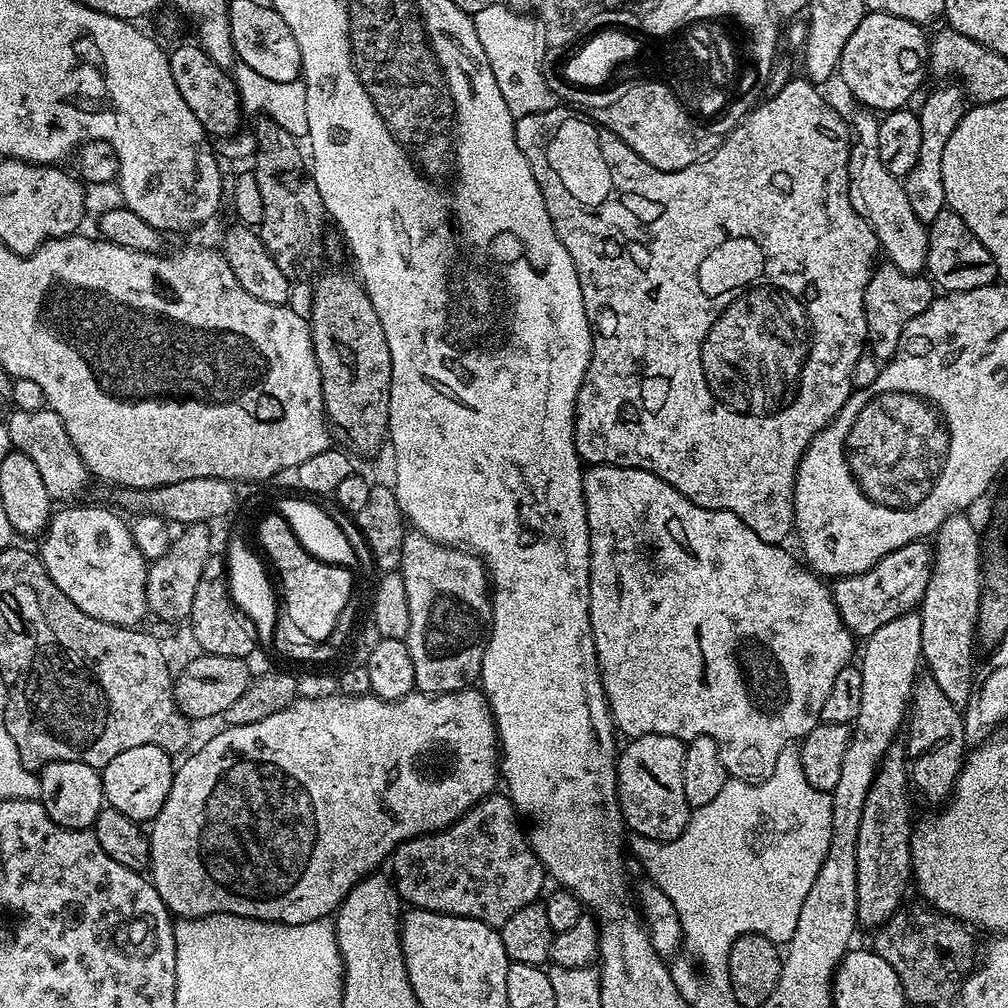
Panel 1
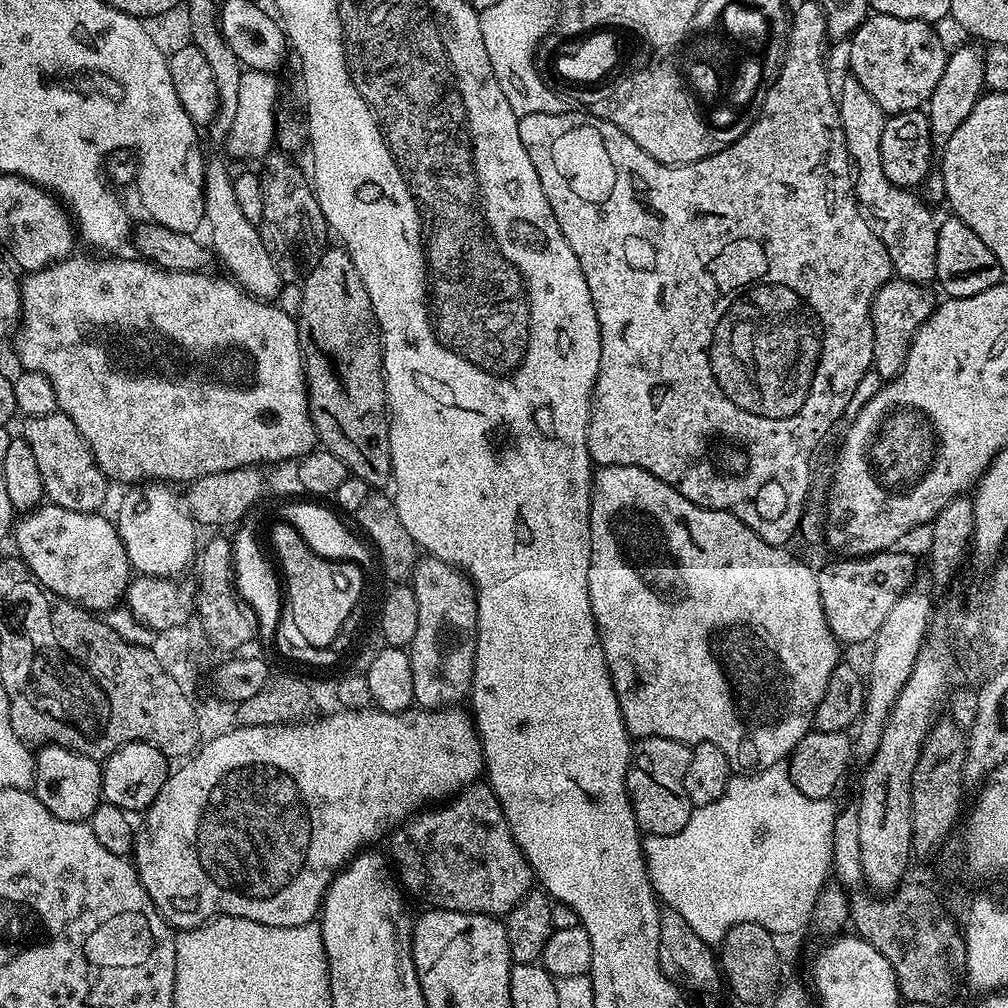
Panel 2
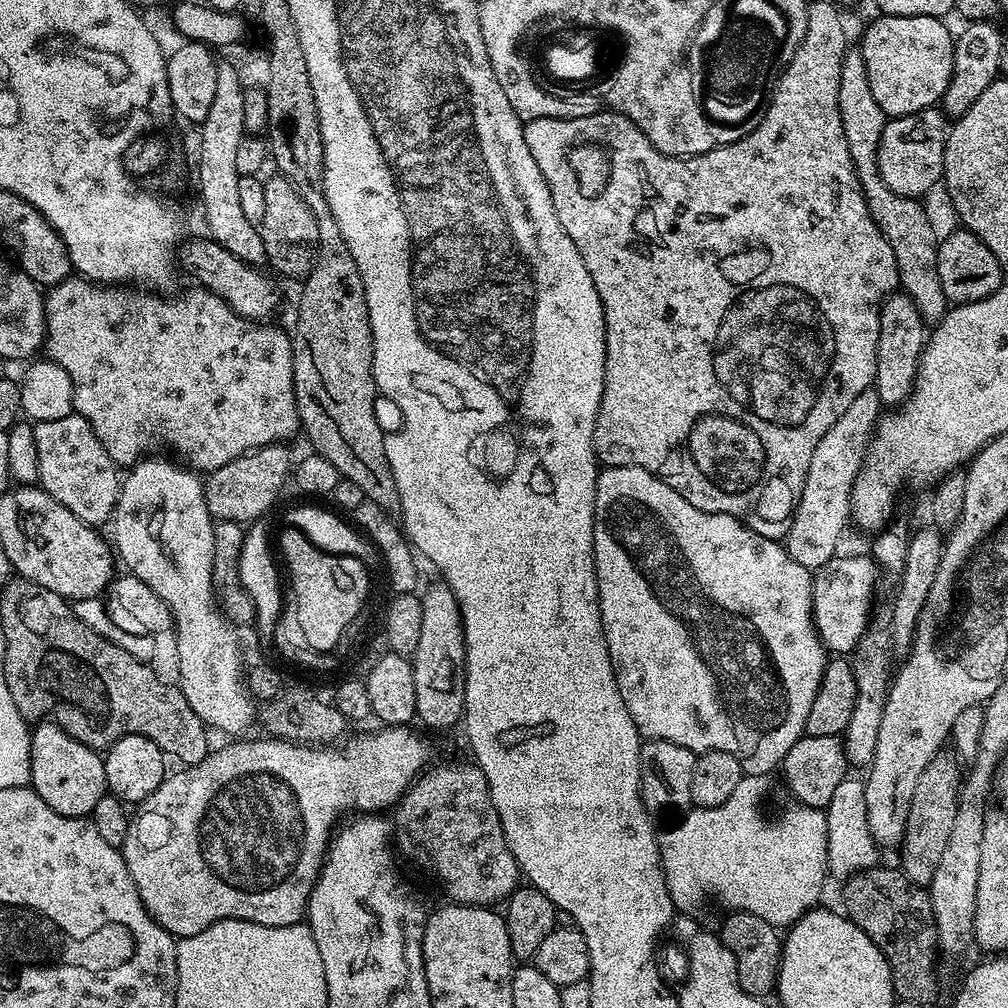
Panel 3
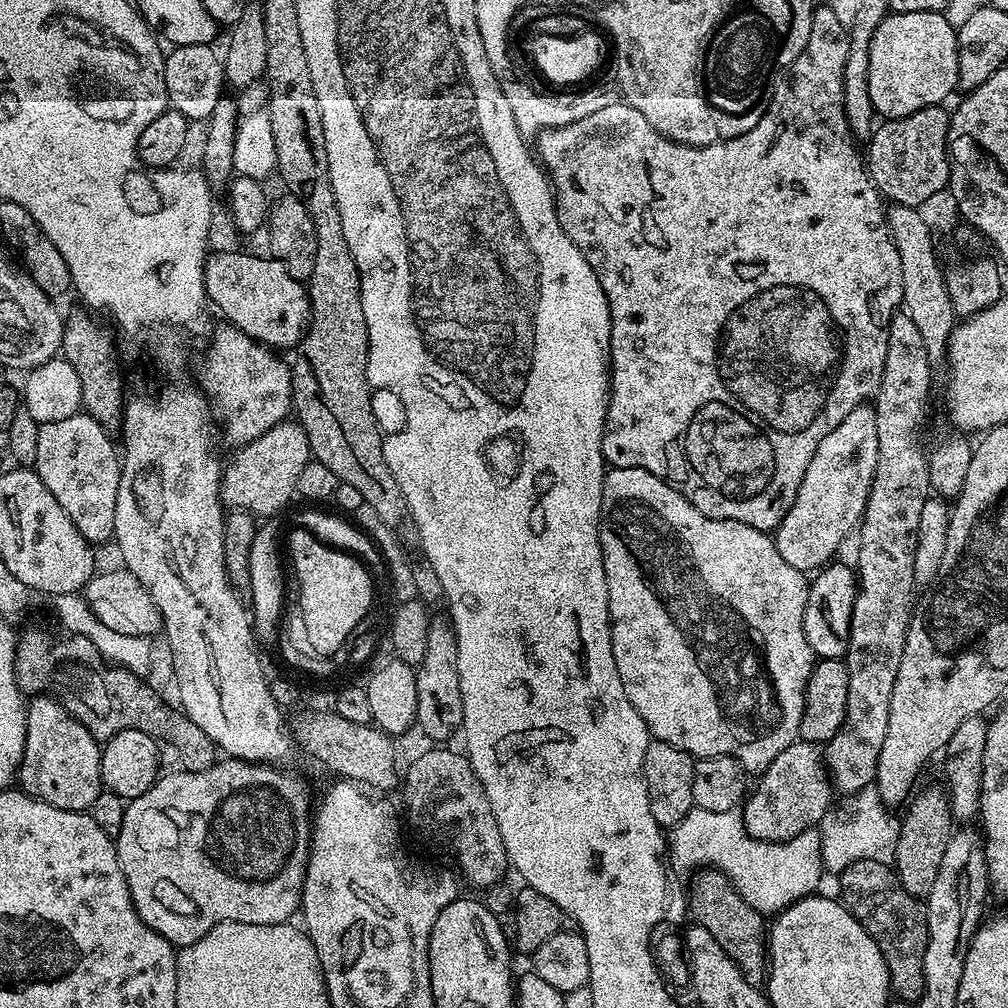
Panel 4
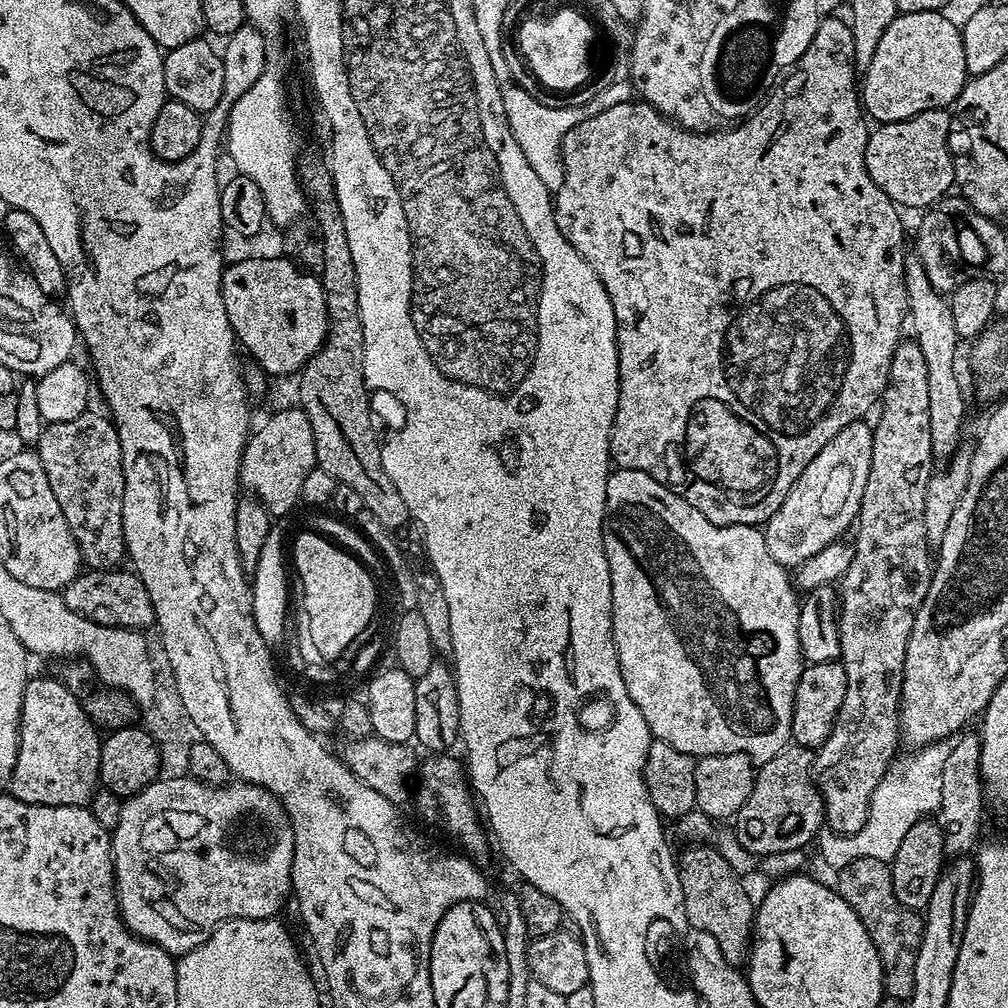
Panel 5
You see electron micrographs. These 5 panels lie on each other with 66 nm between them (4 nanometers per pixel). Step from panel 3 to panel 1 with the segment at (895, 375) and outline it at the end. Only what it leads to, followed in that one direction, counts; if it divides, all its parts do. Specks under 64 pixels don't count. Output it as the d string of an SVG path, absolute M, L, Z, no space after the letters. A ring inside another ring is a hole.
M881 263L873 271L864 291L864 313L868 327L867 347L871 355L881 362L891 360L898 350L898 342L902 338L906 322L910 322L910 318L918 318L918 314L922 314L922 310L926 310L937 295L937 289L927 275L908 274L898 266Z

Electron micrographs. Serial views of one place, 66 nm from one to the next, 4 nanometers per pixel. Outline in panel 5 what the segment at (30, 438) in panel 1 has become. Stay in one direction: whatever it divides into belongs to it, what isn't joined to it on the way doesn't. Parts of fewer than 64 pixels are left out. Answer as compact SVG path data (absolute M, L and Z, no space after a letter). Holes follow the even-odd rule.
M95 410L84 412L78 418L70 418L70 422L58 422L45 427L44 432L40 435L38 445L38 455L42 462L42 470L46 470L46 478L50 482L50 490L54 490L54 498L58 498L58 506L62 506L62 514L70 526L70 534L78 542L81 561L92 570L112 570L117 566L125 563L126 553L124 551L124 531L122 530L122 494L124 493L124 471L122 470L122 446L118 442L116 425L112 423L107 415L99 416Z

